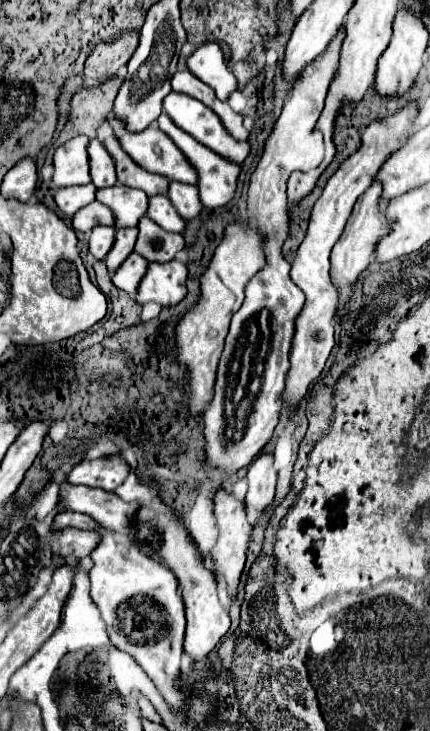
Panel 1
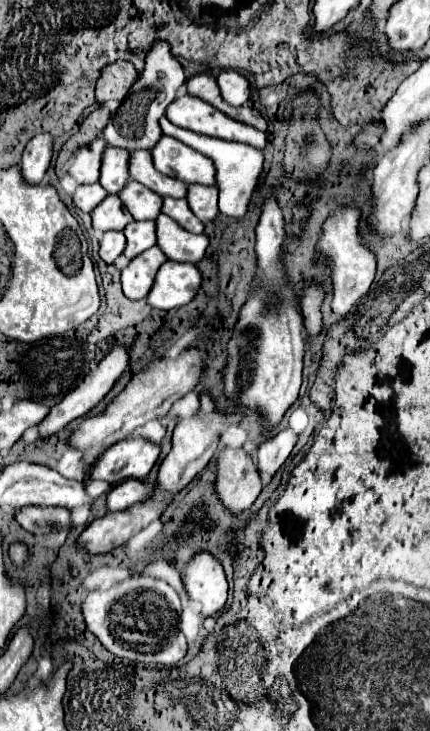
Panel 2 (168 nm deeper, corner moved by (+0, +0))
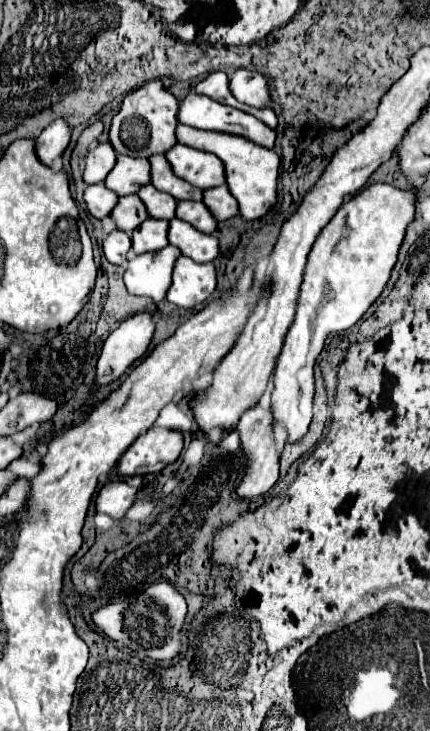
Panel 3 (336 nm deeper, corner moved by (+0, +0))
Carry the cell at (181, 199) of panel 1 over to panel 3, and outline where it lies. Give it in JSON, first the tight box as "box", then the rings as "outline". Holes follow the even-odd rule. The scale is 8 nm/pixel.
{"box":[202,185,238,221],"outline":[[[220,185],[220,187],[214,187],[214,189],[206,189],[202,201],[208,207],[208,211],[214,215],[216,221],[226,221],[226,219],[238,215],[238,205],[236,205],[236,201],[230,195],[226,185]]]}

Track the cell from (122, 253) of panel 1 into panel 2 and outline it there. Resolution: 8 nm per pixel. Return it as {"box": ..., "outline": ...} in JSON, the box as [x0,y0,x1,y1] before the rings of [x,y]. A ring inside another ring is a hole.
{"box":[124,221,156,259],"outline":[[[134,221],[124,229],[124,235],[128,239],[124,255],[134,259],[156,245],[156,221]]]}

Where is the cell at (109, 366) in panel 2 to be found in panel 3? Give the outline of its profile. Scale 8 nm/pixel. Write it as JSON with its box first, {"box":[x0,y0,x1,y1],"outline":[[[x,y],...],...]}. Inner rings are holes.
{"box":[94,313,154,391],"outline":[[[138,313],[126,319],[110,337],[104,341],[102,353],[96,365],[94,391],[118,381],[124,371],[146,353],[154,333],[154,323],[148,313]]]}

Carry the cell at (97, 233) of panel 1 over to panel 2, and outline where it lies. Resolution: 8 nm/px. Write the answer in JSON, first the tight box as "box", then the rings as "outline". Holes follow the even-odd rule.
{"box":[100,231,126,265],"outline":[[[108,231],[104,233],[104,237],[100,239],[100,257],[112,265],[124,251],[126,247],[126,237],[124,233],[116,233],[116,231]]]}

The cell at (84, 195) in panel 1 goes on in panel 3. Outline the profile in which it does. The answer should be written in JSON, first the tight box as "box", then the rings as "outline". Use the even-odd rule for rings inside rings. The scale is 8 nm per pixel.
{"box":[84,183,118,219],"outline":[[[98,183],[98,185],[88,185],[86,187],[84,201],[88,205],[88,211],[96,219],[104,219],[114,209],[114,205],[118,201],[118,195],[114,191],[110,191],[110,189],[106,189],[102,183]]]}

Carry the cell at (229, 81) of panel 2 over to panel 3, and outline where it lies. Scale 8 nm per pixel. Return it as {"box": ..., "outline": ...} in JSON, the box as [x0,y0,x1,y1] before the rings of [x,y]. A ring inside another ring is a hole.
{"box":[230,69,270,107],"outline":[[[236,69],[230,75],[230,91],[232,95],[250,107],[268,107],[270,93],[266,87],[264,75],[248,69]]]}

